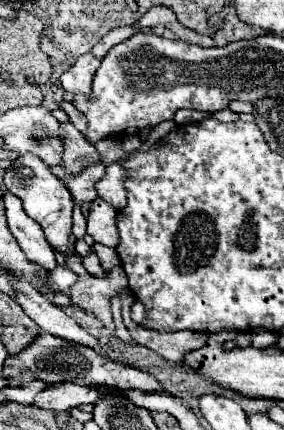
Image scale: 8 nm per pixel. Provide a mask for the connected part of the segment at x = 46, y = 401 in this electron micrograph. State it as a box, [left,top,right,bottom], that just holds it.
[34,384,98,412]

